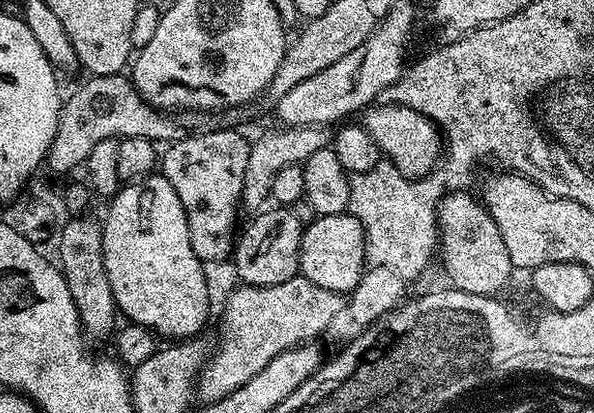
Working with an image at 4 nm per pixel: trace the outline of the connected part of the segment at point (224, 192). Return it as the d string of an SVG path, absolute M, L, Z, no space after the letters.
M220 126L214 132L188 134L184 140L174 141L164 156L162 153L161 175L181 198L189 222L189 242L193 242L199 260L219 260L236 243L235 219L241 213L248 147L248 137L243 137L239 130Z

